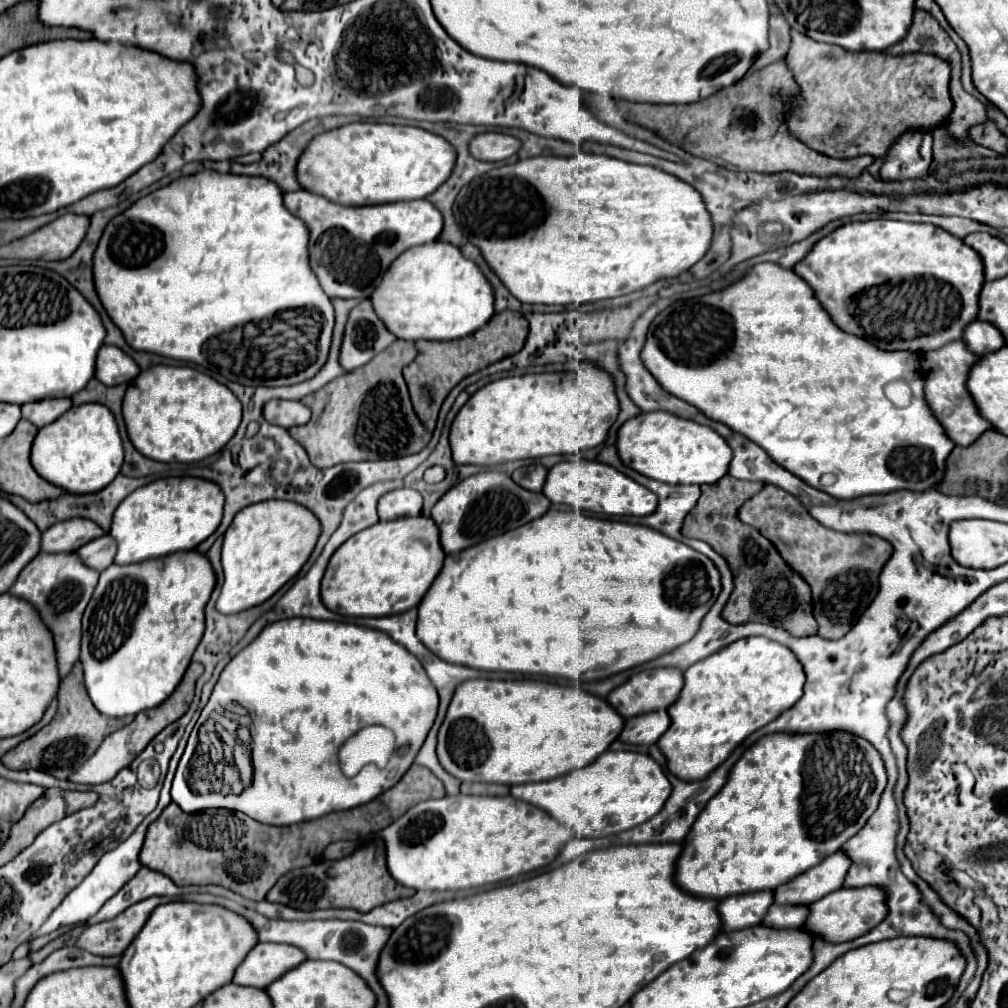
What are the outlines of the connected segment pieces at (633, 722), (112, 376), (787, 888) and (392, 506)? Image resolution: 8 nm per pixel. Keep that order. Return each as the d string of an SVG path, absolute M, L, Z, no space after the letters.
M666 710L650 712L646 716L634 716L626 720L620 740L632 744L654 744L670 726L670 716Z
M102 346L96 356L96 370L94 376L106 384L106 386L116 386L116 384L126 384L132 382L134 376L138 376L140 368L136 362L126 356L118 346Z
M834 852L834 856L828 856L816 868L810 868L802 872L802 876L790 880L790 884L776 888L776 904L812 904L842 888L850 862L846 852Z
M398 488L378 500L380 520L396 520L402 516L418 516L422 510L422 496L414 488Z

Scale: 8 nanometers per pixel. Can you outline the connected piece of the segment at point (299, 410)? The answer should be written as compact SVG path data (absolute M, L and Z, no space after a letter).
M268 400L262 408L262 416L270 424L278 424L282 428L292 428L292 426L306 424L310 420L310 410L302 402Z

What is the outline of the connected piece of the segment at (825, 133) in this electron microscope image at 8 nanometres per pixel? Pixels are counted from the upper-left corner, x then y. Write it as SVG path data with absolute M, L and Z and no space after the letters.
M792 32L786 64L792 70L800 90L798 96L788 102L790 114L786 116L786 126L800 142L832 158L854 158L862 154L880 158L902 132L912 128L934 128L934 124L942 124L952 110L948 92L950 66L934 54L912 52L890 56L882 52L846 52L836 44L816 42L800 32Z

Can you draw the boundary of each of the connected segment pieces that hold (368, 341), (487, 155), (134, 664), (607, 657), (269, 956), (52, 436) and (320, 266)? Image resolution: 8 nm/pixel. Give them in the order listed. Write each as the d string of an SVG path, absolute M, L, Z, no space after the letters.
M362 300L348 314L338 362L344 370L360 368L388 348L392 340L396 340L396 336L386 330L382 320L378 320L370 300Z
M486 132L486 134L476 134L470 140L468 152L476 160L498 162L516 154L518 148L520 148L520 142L514 136L500 134L500 132Z
M174 552L156 560L118 566L112 564L100 574L100 582L82 618L84 678L94 706L112 718L138 714L162 704L182 680L192 654L204 634L204 608L216 586L210 560L196 552Z
M548 510L538 520L524 524L522 528L514 528L504 532L502 536L484 540L482 544L474 544L462 552L448 554L444 566L426 596L418 604L418 626L416 636L434 652L438 658L448 660L452 664L462 664L478 670L496 670L496 672L522 672L522 674L546 674L546 676L562 676L570 680L602 680L652 658L658 658L686 640L690 640L698 628L706 612L712 608L720 594L720 572L712 564L710 558L692 550L690 546L668 538L666 534L648 528L648 526L632 526L612 520L598 520L584 516L580 510L560 512Z
M260 942L238 966L234 974L234 982L242 986L266 988L266 984L272 984L274 980L284 976L286 970L296 968L304 960L306 960L306 954L298 946Z
M80 404L64 412L62 418L38 430L30 460L34 470L54 486L70 494L90 494L106 488L120 472L124 450L112 412L102 404Z
M296 190L296 192L284 194L284 206L306 224L306 228L310 232L310 240L308 240L310 268L316 274L322 290L330 298L360 298L360 300L368 298L394 258L398 258L404 250L412 248L412 246L434 242L438 238L438 232L442 232L442 214L428 200L346 208L346 206L338 206L322 196L310 194L306 190Z

